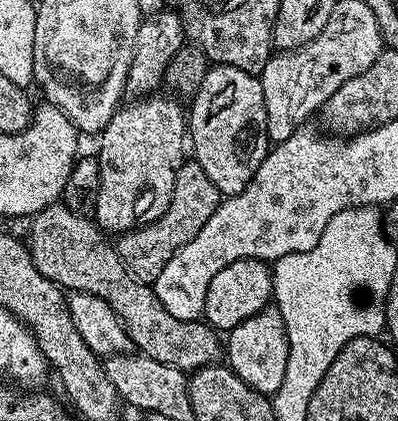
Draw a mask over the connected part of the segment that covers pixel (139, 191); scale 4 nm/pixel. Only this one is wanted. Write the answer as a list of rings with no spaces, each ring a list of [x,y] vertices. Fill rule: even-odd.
[[[144,96],[132,100],[129,106],[121,105],[98,135],[102,184],[98,184],[94,221],[101,231],[112,236],[156,222],[166,212],[174,192],[176,170],[186,160],[185,107],[183,110],[175,97],[156,97],[160,96]]]

